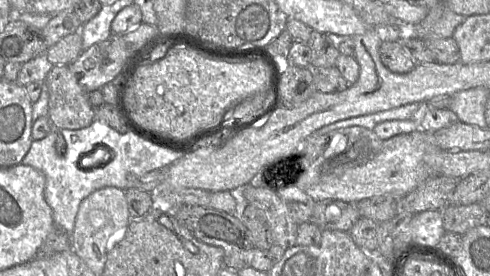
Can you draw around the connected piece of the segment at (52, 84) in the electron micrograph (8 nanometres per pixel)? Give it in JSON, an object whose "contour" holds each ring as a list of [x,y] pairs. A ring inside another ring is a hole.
{"contour":[[[53,66],[46,79],[48,117],[58,129],[80,130],[95,120],[95,108],[68,66]]]}

